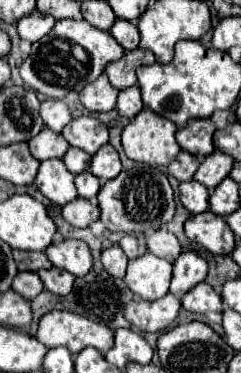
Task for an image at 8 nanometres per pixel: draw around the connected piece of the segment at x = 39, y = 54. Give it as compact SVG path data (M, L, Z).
M59 20L47 38L33 44L29 58L21 64L21 78L25 86L47 98L65 98L67 92L79 92L85 84L93 82L107 62L119 60L123 54L123 46L109 32L91 26L87 20Z

